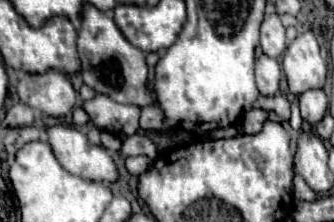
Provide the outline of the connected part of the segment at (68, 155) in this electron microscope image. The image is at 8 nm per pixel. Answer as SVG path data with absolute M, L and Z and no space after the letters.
M71 126L47 128L49 144L59 164L73 176L113 184L117 182L117 166L105 148L91 146L87 136Z

